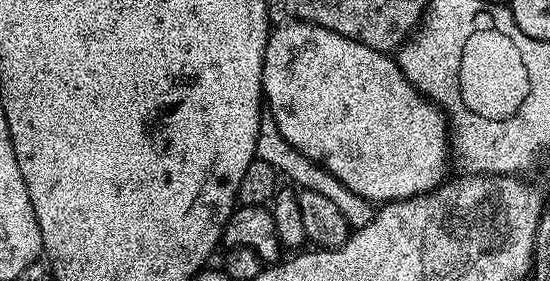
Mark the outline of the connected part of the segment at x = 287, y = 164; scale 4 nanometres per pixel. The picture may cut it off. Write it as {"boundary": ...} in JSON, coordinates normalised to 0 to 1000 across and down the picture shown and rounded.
{"boundary":[[[482,391],[471,438],[469,491],[465,534],[465,566],[489,577],[516,637],[524,641],[542,673],[558,683],[573,683],[589,694],[598,708],[613,747],[620,747],[624,772],[629,776],[633,808],[651,819],[664,808],[682,772],[684,744],[680,730],[655,694],[645,694],[635,676],[631,655],[611,633],[598,609],[591,609],[580,584],[573,584],[562,562],[555,562],[533,516],[518,502],[516,480],[504,456],[502,427],[493,413],[491,395]]]}

